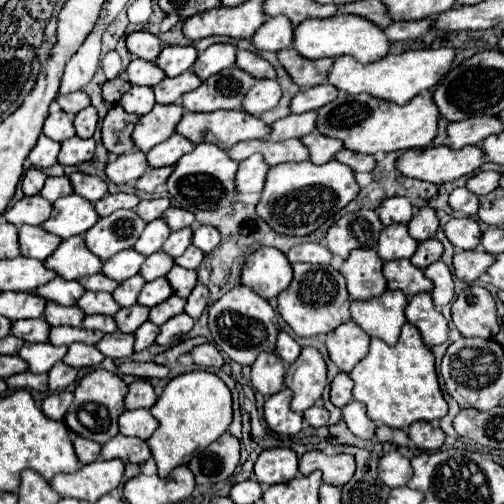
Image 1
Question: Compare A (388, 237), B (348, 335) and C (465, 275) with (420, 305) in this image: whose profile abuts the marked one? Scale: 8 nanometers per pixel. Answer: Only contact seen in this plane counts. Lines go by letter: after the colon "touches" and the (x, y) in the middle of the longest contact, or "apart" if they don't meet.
A: apart
B: apart
C: apart

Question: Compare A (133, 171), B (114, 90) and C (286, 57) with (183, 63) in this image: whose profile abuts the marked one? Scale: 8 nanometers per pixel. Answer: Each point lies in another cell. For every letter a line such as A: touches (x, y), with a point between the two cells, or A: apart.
A: apart
B: apart
C: apart

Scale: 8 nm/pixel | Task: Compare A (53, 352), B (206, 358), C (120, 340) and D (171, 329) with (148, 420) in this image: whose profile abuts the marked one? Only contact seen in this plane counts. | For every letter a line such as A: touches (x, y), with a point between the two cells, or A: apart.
A: apart
B: apart
C: apart
D: apart

